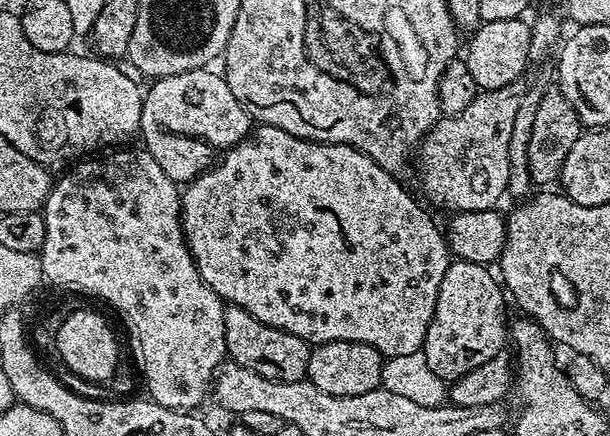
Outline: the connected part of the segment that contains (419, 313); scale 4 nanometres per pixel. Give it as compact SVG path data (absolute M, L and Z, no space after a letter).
M257 124L250 131L249 135L243 137L235 147L228 149L222 156L225 157L218 164L216 161L212 166L206 168L200 176L196 176L194 180L190 180L188 184L184 185L183 191L181 192L181 228L185 231L185 241L189 247L189 253L193 256L193 261L203 278L203 282L207 282L207 286L211 286L211 290L215 290L215 294L219 294L226 305L247 310L247 314L259 318L259 322L263 322L267 326L275 326L287 334L295 334L313 346L326 344L327 342L363 342L367 346L379 350L382 358L398 356L399 354L415 354L424 349L425 339L427 338L427 326L431 326L431 318L435 314L435 302L439 298L439 286L443 286L443 274L447 274L447 270L449 269L451 253L447 243L446 233L442 229L441 232L437 229L436 222L421 209L422 201L420 199L417 201L397 181L400 179L394 173L383 170L383 166L379 166L371 157L360 152L358 148L352 148L350 144L321 144L318 140L300 140L295 134L287 134L270 124Z

